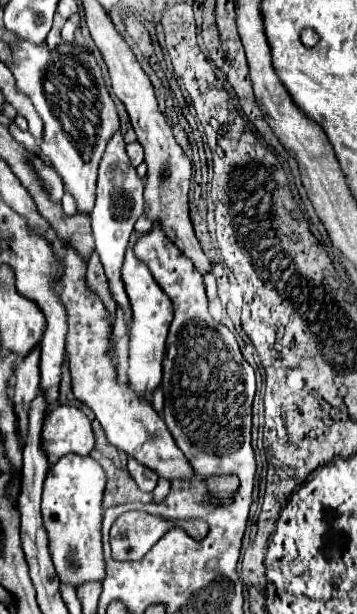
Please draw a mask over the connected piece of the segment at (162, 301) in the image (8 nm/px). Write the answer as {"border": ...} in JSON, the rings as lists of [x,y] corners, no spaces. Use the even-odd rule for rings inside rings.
{"border":[[[126,250],[120,274],[122,274],[122,282],[124,282],[130,308],[132,308],[132,324],[128,328],[130,386],[136,390],[136,394],[140,394],[142,398],[148,398],[154,392],[154,388],[160,386],[160,380],[162,380],[162,358],[166,350],[168,326],[172,322],[172,302],[156,284],[146,264],[140,262],[132,250]]]}

